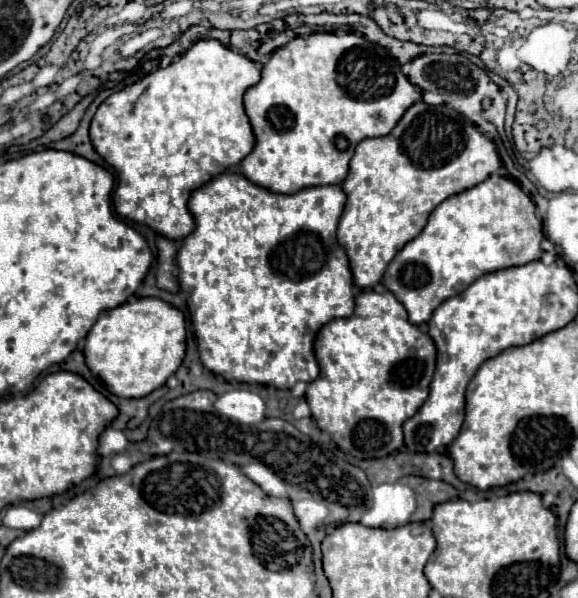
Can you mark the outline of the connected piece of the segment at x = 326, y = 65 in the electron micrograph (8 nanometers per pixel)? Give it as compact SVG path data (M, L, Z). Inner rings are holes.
M324 32L324 34L310 34L310 36L296 36L292 38L286 46L282 48L276 48L272 54L270 54L270 60L262 66L262 78L256 86L248 88L246 94L244 94L244 110L246 110L246 116L250 120L250 126L254 130L254 138L256 138L256 144L254 144L254 150L240 162L240 172L254 184L258 186L264 186L272 192L278 192L278 194L294 194L302 188L308 188L308 186L324 186L324 184L342 184L346 174L348 174L348 162L354 154L354 148L360 140L364 138L374 138L374 136L386 136L394 126L396 122L402 118L402 114L422 98L420 90L410 84L410 80L400 72L400 64L396 62L396 58L390 58L390 54L386 54L386 50L382 50L382 46L374 44L374 42L368 42L366 38L358 36L358 34L330 34L330 32Z

